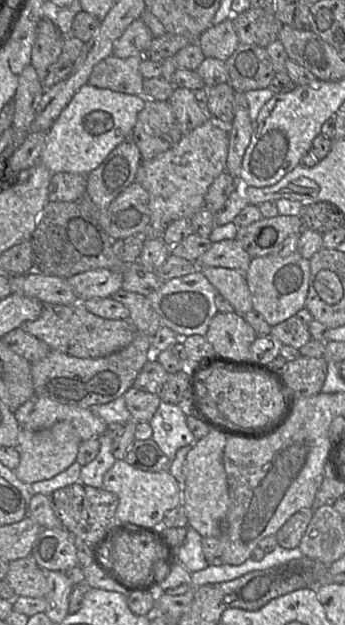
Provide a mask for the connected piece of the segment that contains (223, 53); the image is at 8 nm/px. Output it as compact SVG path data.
M231 18L217 25L211 25L197 39L205 58L226 61L239 46L240 41L235 32Z

